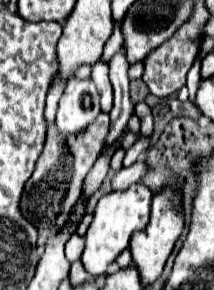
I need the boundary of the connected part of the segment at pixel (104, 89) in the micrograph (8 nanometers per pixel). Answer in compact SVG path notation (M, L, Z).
M99 60L93 64L93 72L91 72L91 80L95 82L99 96L101 96L101 110L109 112L111 104L113 104L113 96L111 96L111 82L109 82L109 64Z

